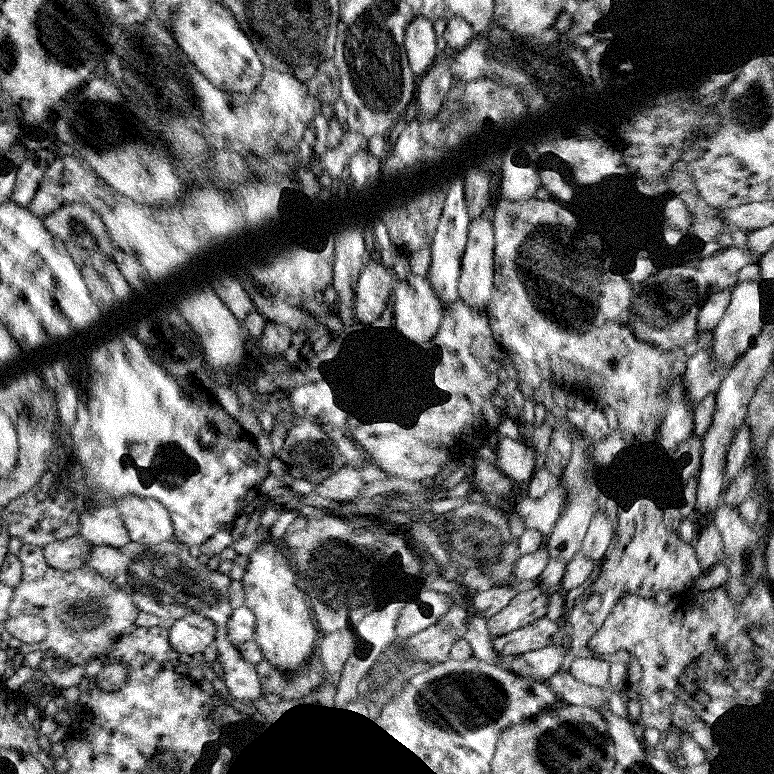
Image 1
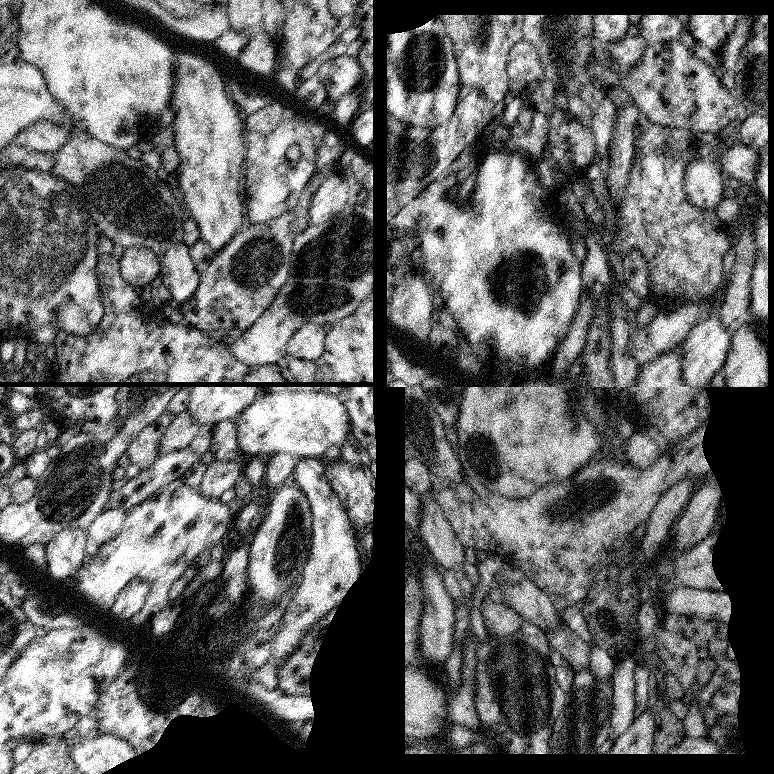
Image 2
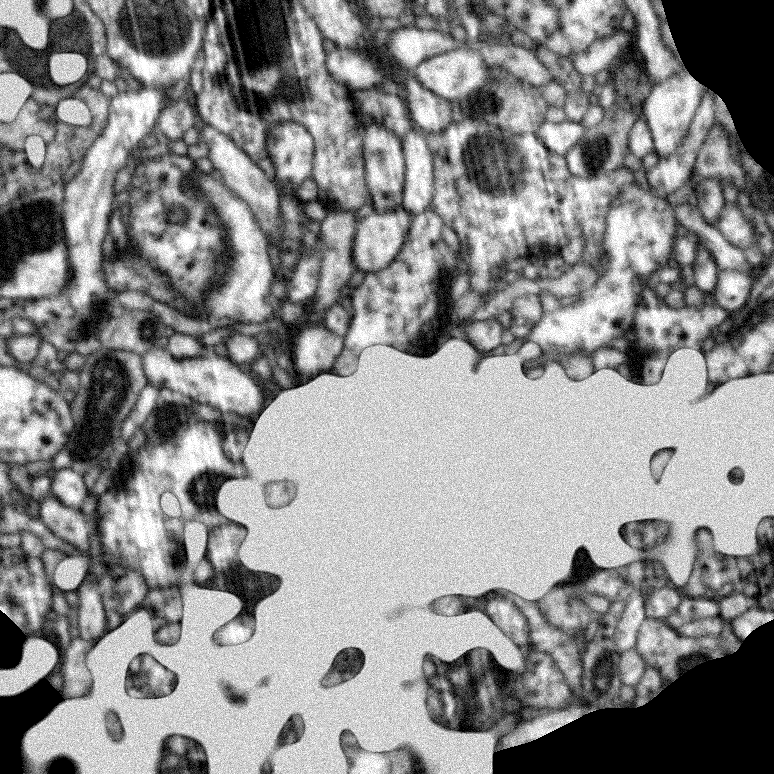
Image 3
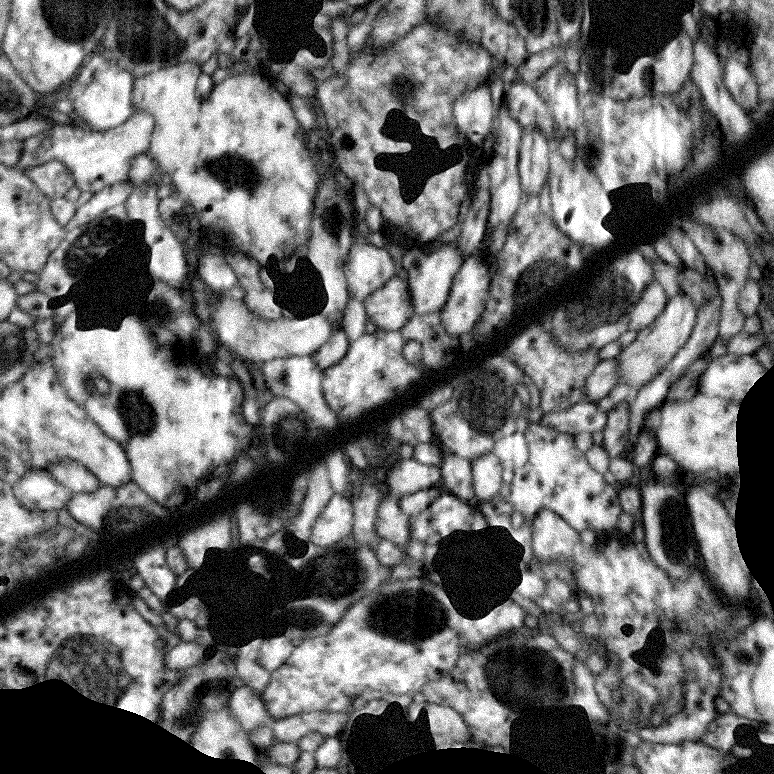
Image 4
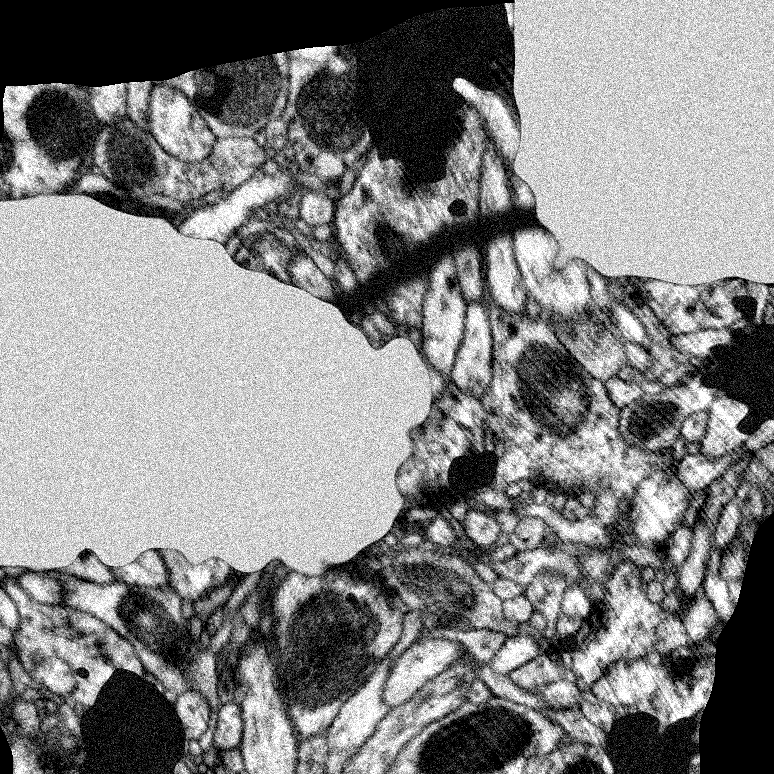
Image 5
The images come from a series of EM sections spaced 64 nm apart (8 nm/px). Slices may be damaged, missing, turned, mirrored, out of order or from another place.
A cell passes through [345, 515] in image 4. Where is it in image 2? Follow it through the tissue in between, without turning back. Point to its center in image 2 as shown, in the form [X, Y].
[331, 197]

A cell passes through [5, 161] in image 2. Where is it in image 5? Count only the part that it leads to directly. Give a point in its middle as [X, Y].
[46, 589]

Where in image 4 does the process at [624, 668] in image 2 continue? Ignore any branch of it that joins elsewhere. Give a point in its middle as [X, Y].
[652, 302]

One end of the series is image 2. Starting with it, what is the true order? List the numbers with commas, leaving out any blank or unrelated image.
2, 4, 1, 5, 3

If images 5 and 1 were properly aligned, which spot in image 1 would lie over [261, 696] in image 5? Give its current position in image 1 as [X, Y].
[279, 598]

